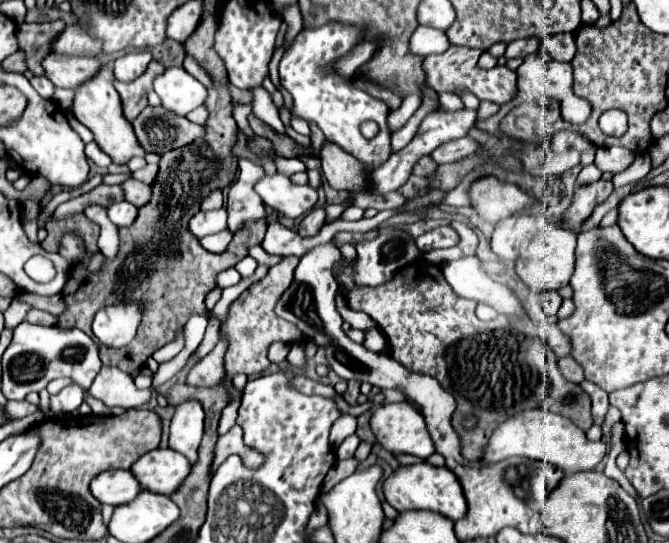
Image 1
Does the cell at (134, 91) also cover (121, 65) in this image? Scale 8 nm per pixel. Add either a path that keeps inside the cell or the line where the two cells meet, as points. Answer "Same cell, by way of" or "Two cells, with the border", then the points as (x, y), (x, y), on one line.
Two cells, with the border (115, 80), (124, 83), (135, 81), (140, 75), (143, 75), (147, 71), (149, 64), (154, 59)

